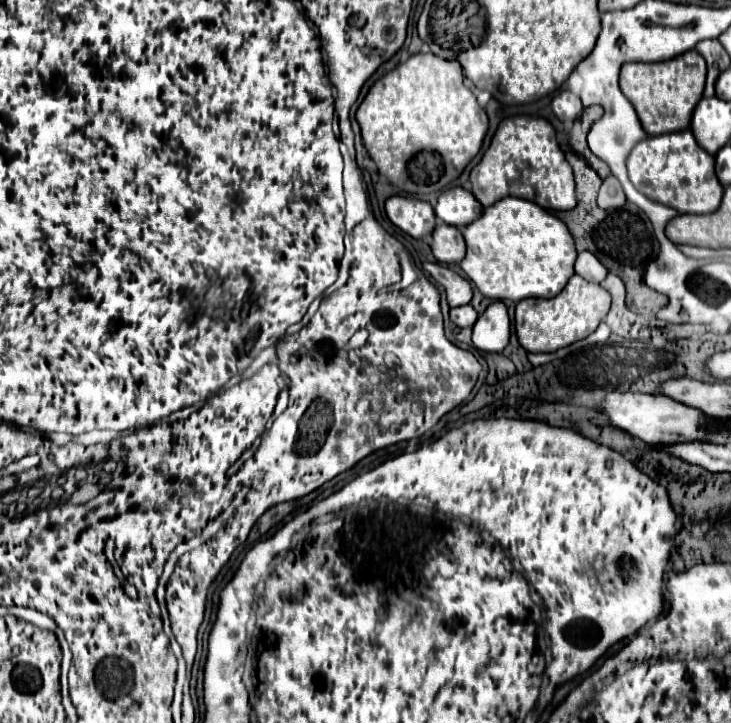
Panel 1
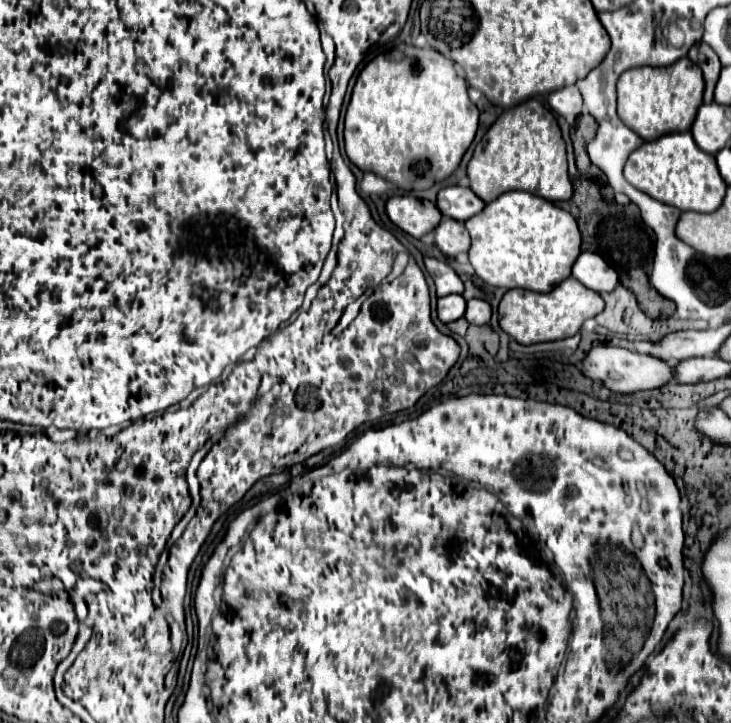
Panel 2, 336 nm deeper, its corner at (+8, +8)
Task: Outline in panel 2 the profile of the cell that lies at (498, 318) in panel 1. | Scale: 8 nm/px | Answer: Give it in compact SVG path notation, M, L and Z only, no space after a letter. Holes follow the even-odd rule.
M470 299L468 301L466 313L464 313L468 323L474 323L474 325L490 323L490 315L492 315L492 309L484 299Z

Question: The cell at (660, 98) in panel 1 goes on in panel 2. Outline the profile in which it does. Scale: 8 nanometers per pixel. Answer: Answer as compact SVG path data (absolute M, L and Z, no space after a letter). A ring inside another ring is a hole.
M682 57L668 67L628 69L620 75L616 87L618 87L618 117L644 141L652 141L672 131L690 129L696 111L702 105L704 79L700 67L692 63L688 57Z

